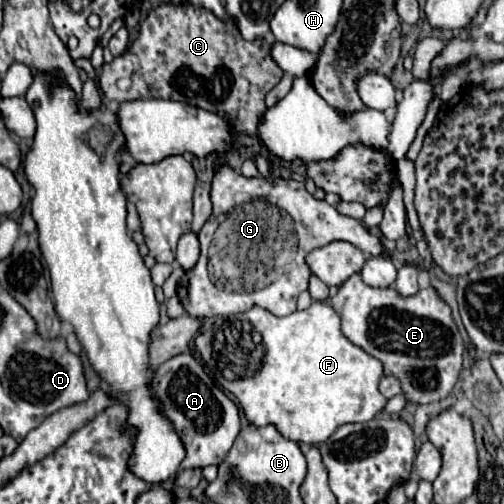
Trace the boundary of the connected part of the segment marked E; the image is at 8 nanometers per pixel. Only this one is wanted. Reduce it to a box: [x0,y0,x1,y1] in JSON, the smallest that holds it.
[331,275,465,405]

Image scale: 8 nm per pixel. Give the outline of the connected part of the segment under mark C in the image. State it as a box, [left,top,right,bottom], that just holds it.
[99,1,281,135]

